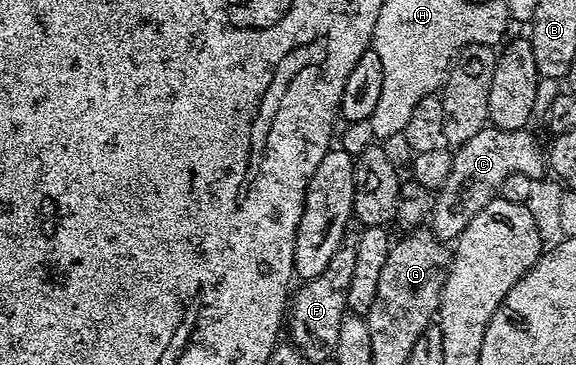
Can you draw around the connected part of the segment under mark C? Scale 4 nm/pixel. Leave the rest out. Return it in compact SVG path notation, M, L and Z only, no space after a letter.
M489 124L478 132L478 136L470 136L466 144L455 147L448 173L432 199L431 233L441 240L459 238L466 224L470 224L470 220L497 197L502 180L506 180L508 174L530 176L533 180L540 180L546 174L545 151L542 146L540 150L535 136L528 133L527 129L500 130Z

